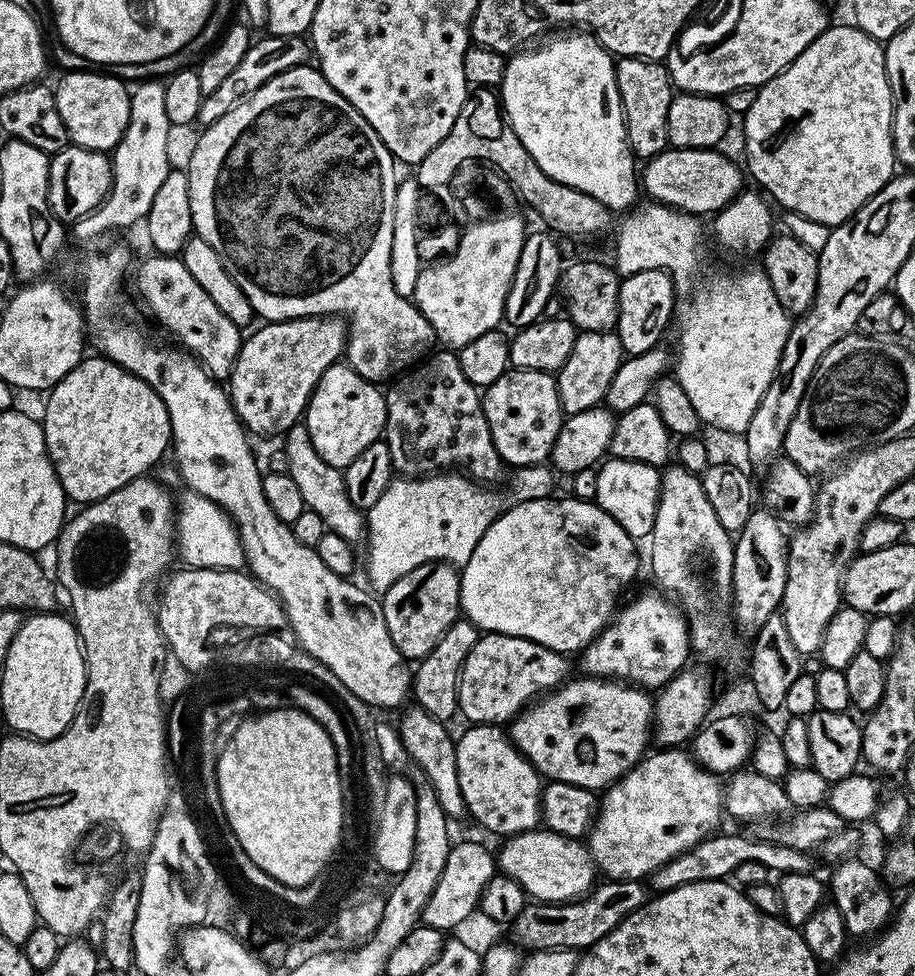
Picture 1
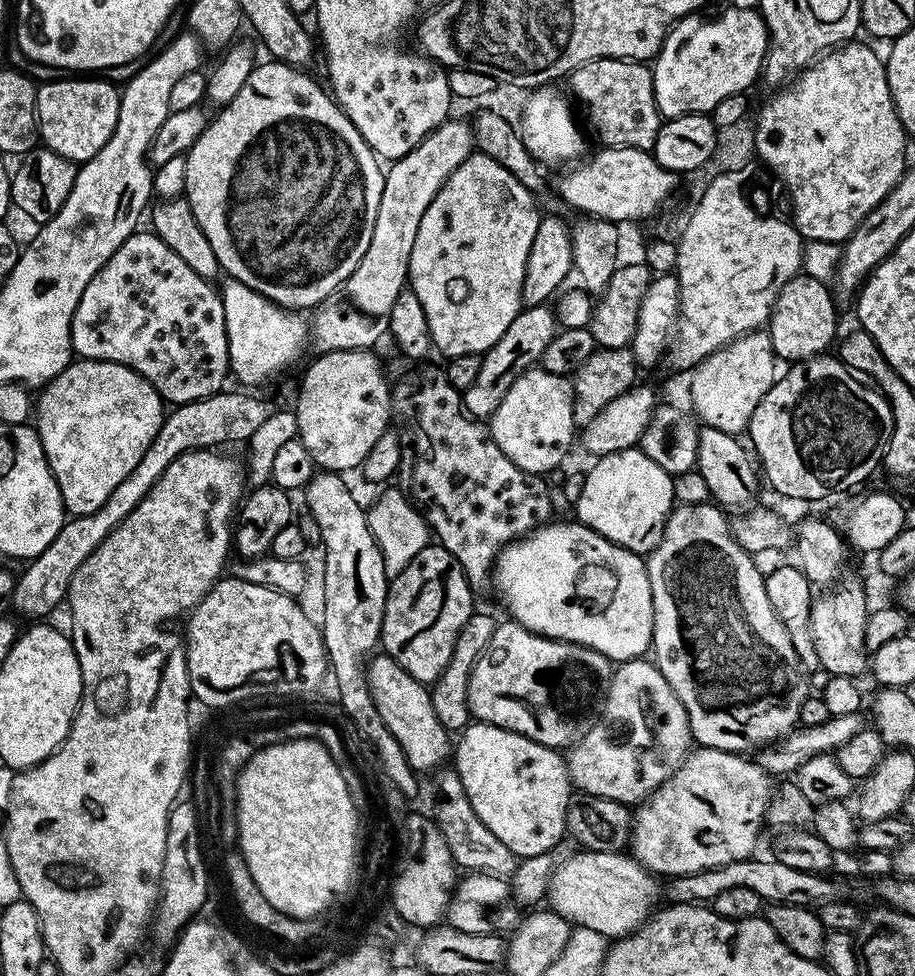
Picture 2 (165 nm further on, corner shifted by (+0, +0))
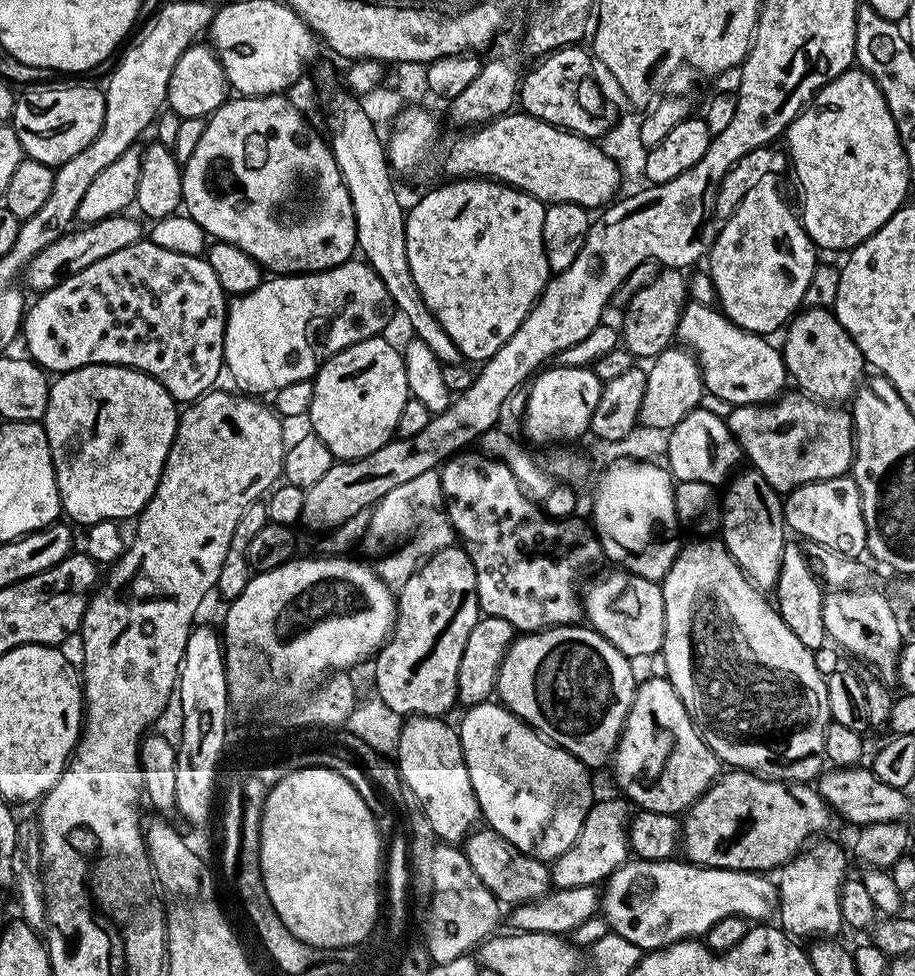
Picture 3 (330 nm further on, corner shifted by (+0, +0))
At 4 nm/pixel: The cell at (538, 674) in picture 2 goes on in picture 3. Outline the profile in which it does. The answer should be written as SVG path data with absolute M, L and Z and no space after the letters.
M564 624L561 628L546 628L543 632L525 632L517 635L516 639L506 650L504 660L500 664L500 669L496 675L495 699L514 713L524 724L529 724L538 735L556 745L557 748L566 750L575 760L580 761L585 768L595 770L609 763L613 752L616 751L616 743L620 740L620 735L624 729L626 718L630 714L630 706L636 701L636 685L638 675L632 669L633 661L629 657L623 656L621 652L604 637L601 632L595 632L591 626L581 626L580 624Z

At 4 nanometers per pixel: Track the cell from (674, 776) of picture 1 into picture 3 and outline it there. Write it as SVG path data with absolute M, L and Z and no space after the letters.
M728 770L687 809L682 820L682 852L703 868L776 870L813 838L827 833L828 816L828 804L815 787Z

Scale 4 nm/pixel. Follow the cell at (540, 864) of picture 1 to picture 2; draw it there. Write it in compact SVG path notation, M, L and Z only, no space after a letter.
M576 850L554 870L546 900L553 911L575 927L598 930L603 936L619 938L635 932L652 915L657 907L656 899L661 896L661 881L631 855Z

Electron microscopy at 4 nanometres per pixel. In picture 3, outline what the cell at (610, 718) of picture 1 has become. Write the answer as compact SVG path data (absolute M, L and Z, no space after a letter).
M663 675L637 683L636 701L630 706L630 714L616 743L611 768L617 786L625 792L621 793L637 809L662 814L680 814L691 808L722 772L720 760L708 748L682 698L678 698L674 686Z

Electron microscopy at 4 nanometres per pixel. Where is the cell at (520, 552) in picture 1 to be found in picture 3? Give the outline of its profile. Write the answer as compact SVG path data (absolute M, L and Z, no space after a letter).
M612 570L609 576L596 580L582 596L582 612L595 632L601 632L623 656L652 656L664 646L664 589L657 581L636 576L633 572Z

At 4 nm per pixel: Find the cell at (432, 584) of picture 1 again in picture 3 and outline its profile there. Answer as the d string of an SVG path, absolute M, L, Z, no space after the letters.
M453 546L438 550L428 560L417 567L410 578L406 578L406 586L398 589L396 602L396 623L384 645L374 657L376 664L375 695L386 706L390 706L401 718L413 716L447 717L458 701L458 665L462 662L462 650L466 650L466 638L470 638L470 630L474 630L480 621L481 611L476 589L476 571L474 562L464 553L463 547Z

